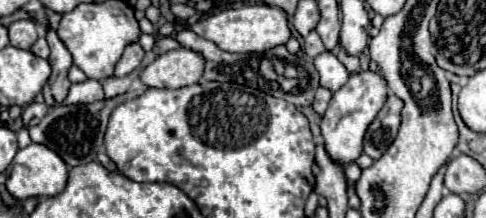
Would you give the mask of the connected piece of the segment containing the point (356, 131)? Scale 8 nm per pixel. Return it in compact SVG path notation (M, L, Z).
M374 70L356 72L338 92L334 92L330 106L322 118L324 146L334 160L340 160L346 164L350 160L356 160L362 154L362 140L364 140L366 128L376 118L380 108L386 104L386 98L388 98L388 82L380 72L374 72Z

